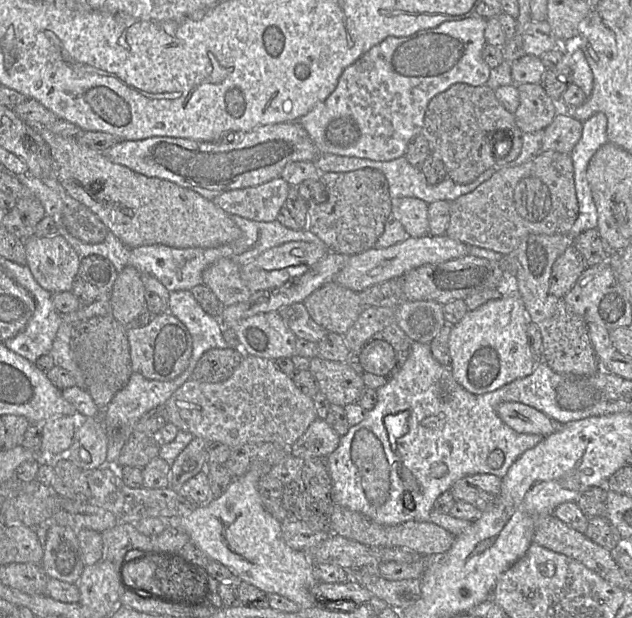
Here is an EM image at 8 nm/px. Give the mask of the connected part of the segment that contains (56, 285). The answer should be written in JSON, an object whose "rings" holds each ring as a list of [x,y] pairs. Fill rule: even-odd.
{"rings":[[[31,233],[24,239],[26,265],[38,284],[52,294],[71,291],[81,258],[60,234],[38,237]]]}

